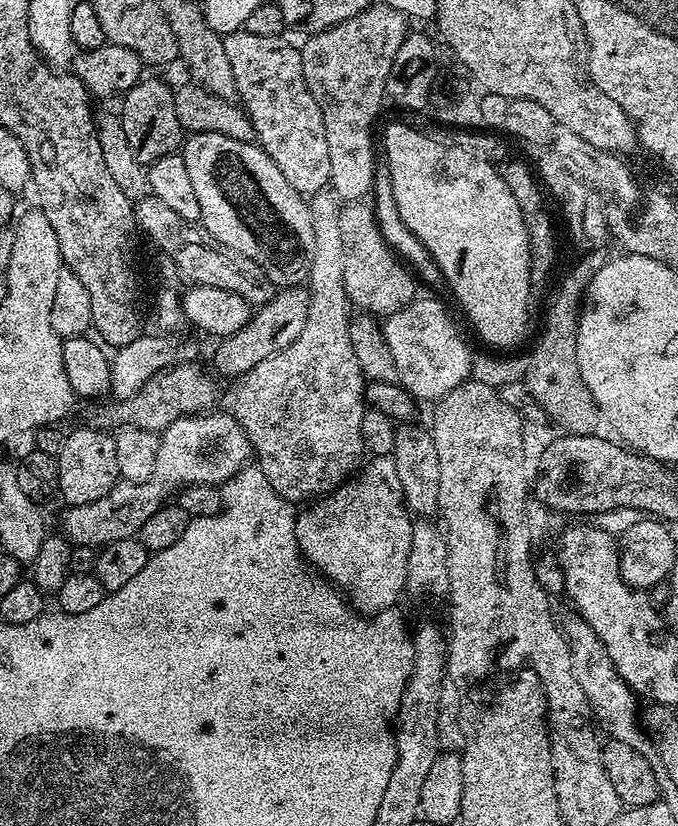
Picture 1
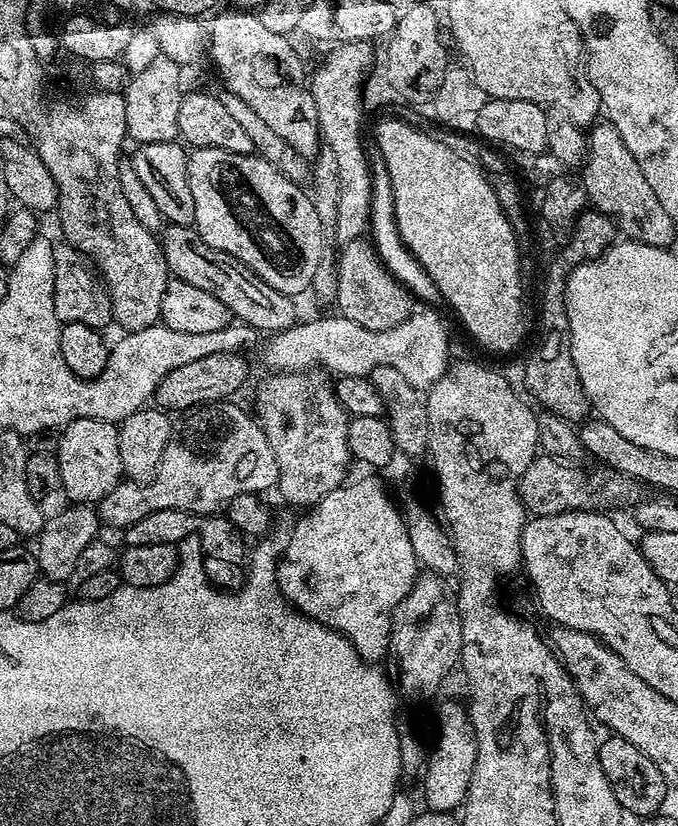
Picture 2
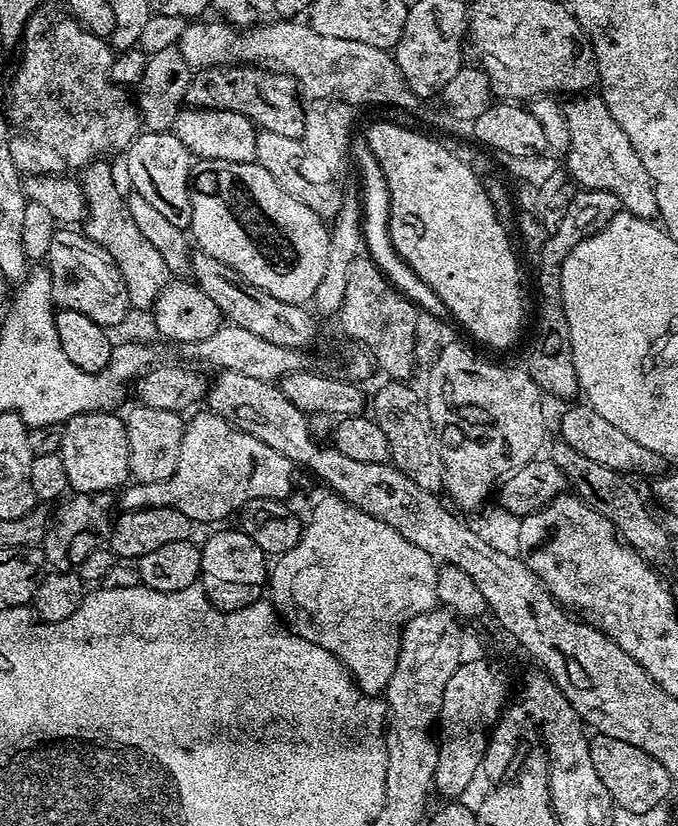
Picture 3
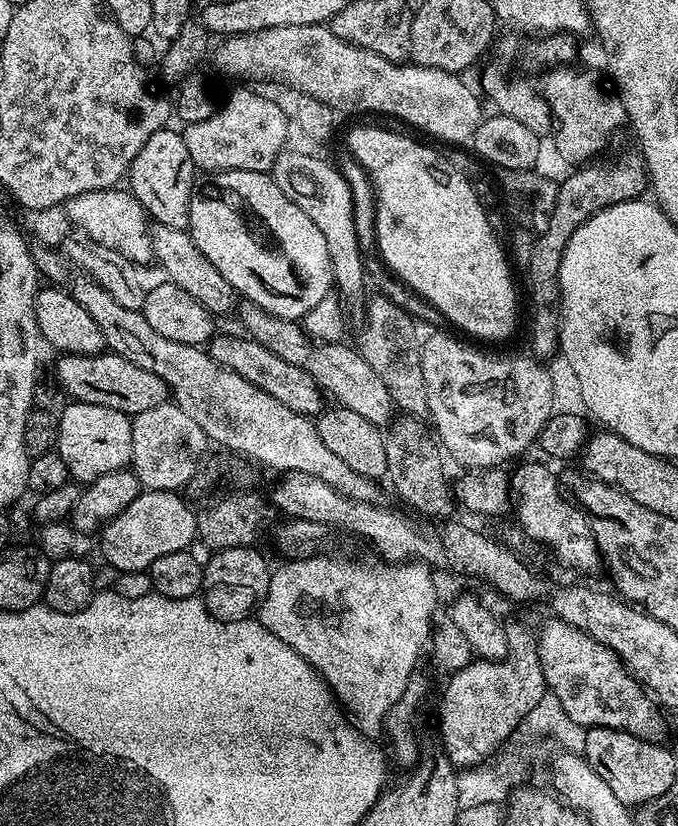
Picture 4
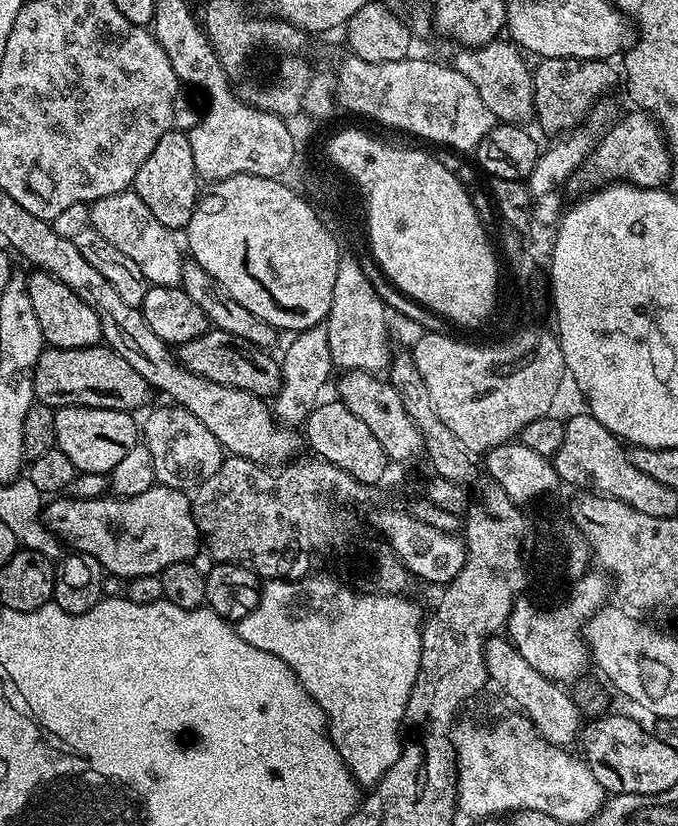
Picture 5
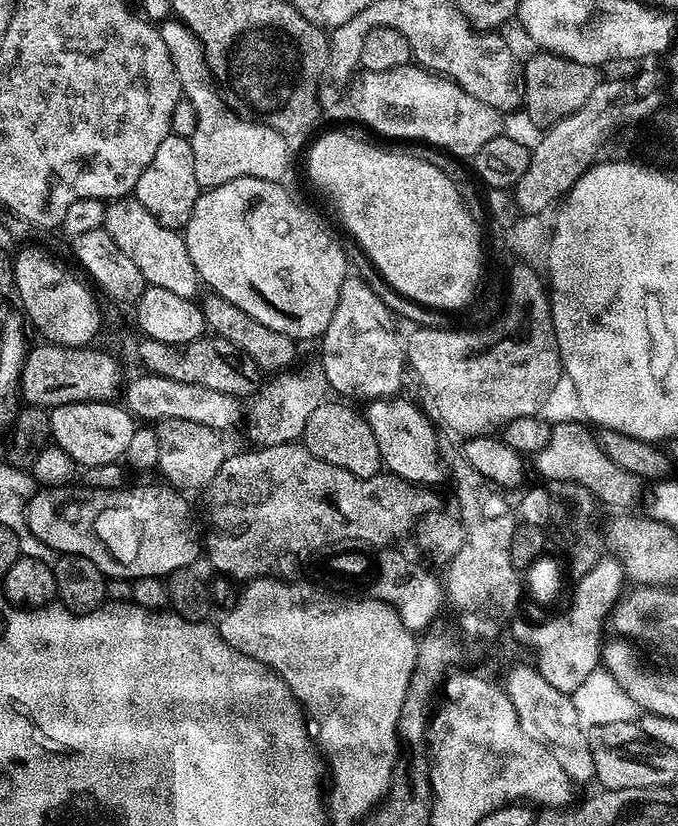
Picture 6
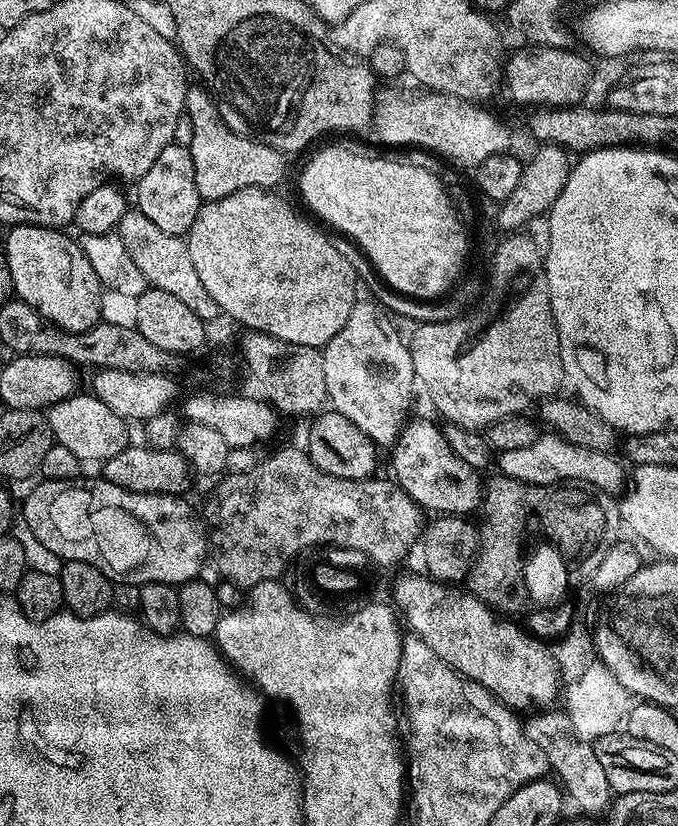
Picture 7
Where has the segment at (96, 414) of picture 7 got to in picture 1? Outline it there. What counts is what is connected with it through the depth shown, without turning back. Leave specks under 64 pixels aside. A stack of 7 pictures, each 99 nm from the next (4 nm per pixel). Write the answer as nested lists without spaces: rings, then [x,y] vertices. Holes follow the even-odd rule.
[[[83,426],[69,431],[62,442],[60,455],[56,457],[58,466],[58,496],[65,500],[65,505],[85,504],[86,502],[98,502],[98,498],[110,494],[112,487],[120,480],[117,458],[115,457],[114,442],[115,435],[111,431],[102,428]]]

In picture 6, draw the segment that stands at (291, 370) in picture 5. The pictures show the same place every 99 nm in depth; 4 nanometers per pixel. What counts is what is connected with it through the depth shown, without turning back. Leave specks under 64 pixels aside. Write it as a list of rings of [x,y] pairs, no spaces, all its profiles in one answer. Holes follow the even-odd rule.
[[[315,370],[316,372],[308,372],[304,375],[296,374],[294,376],[288,376],[292,374],[282,374],[273,377],[270,384],[265,383],[263,387],[259,389],[251,397],[250,403],[247,405],[246,414],[250,416],[252,425],[248,428],[248,440],[249,445],[255,446],[256,448],[269,448],[270,446],[282,446],[289,442],[296,442],[301,439],[306,430],[306,421],[310,419],[310,414],[314,414],[314,410],[318,410],[320,404],[325,403],[326,397],[329,395],[330,389],[326,378],[324,377],[323,371]]]

